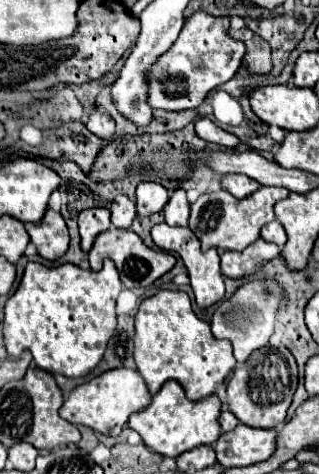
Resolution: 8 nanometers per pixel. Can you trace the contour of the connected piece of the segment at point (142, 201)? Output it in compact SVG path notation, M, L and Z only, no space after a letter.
M141 182L137 186L137 214L151 216L161 212L169 200L169 192L157 182Z

